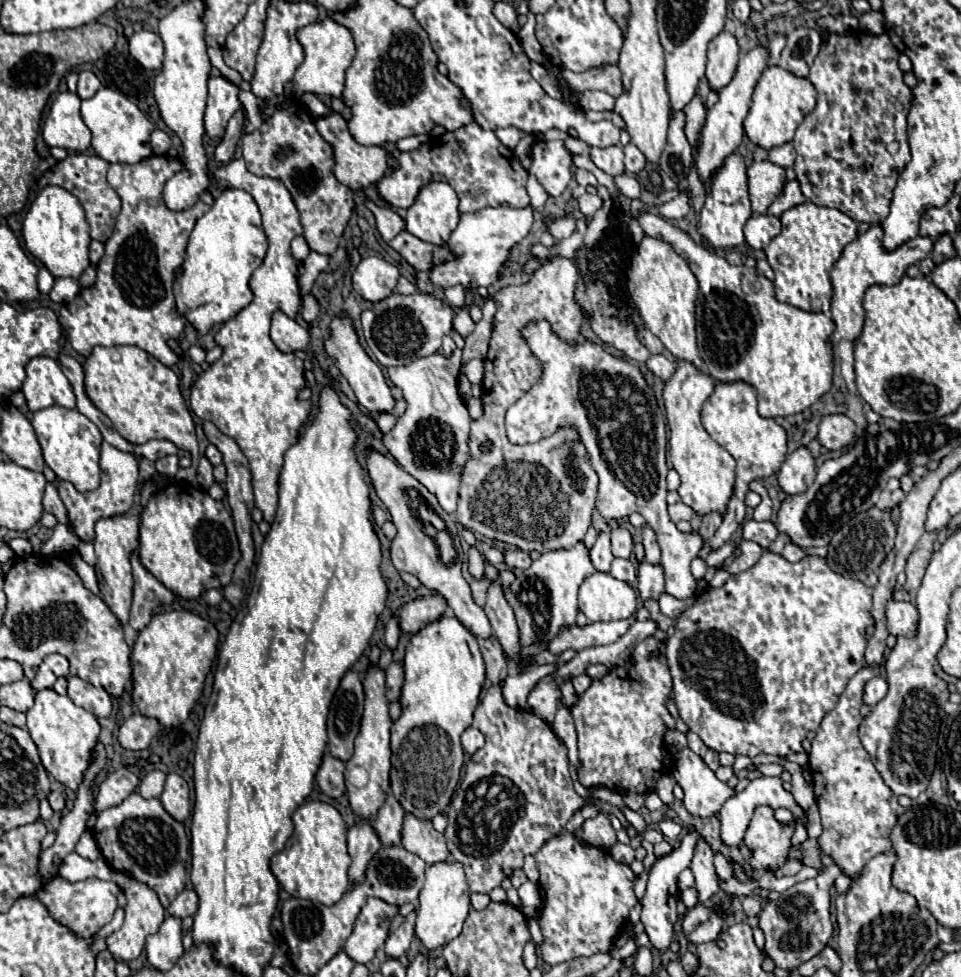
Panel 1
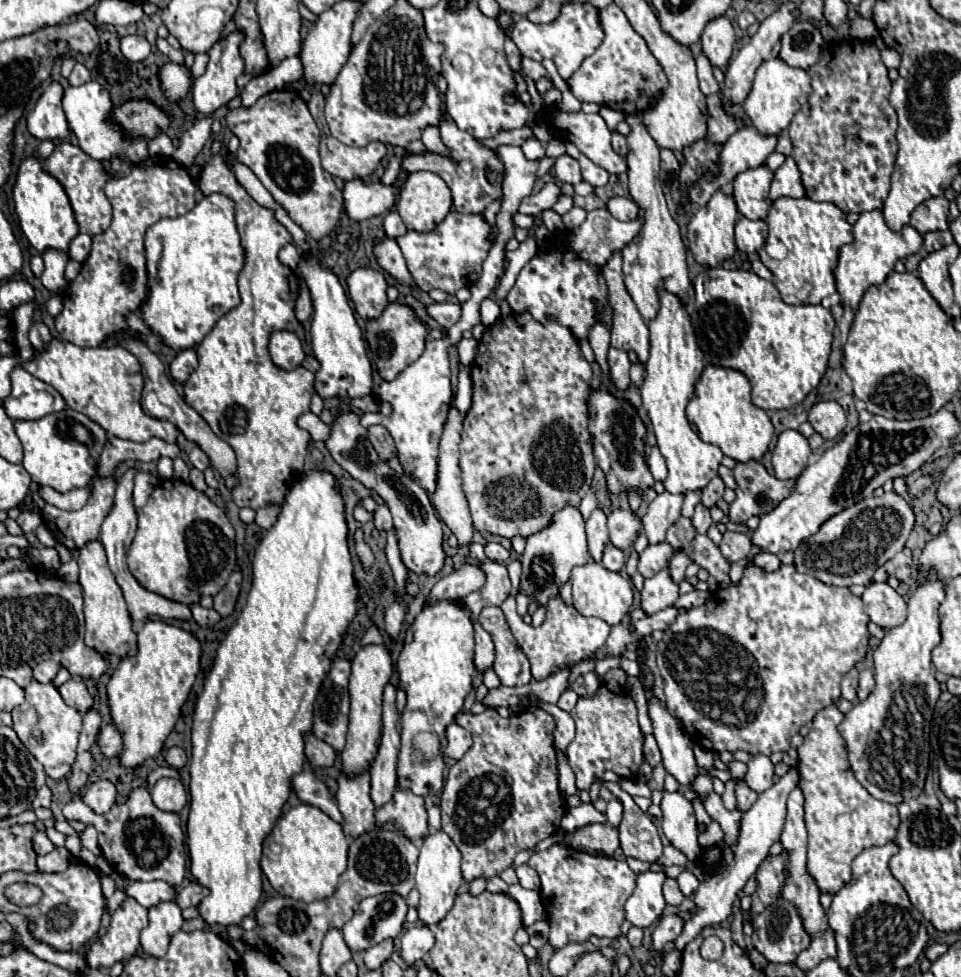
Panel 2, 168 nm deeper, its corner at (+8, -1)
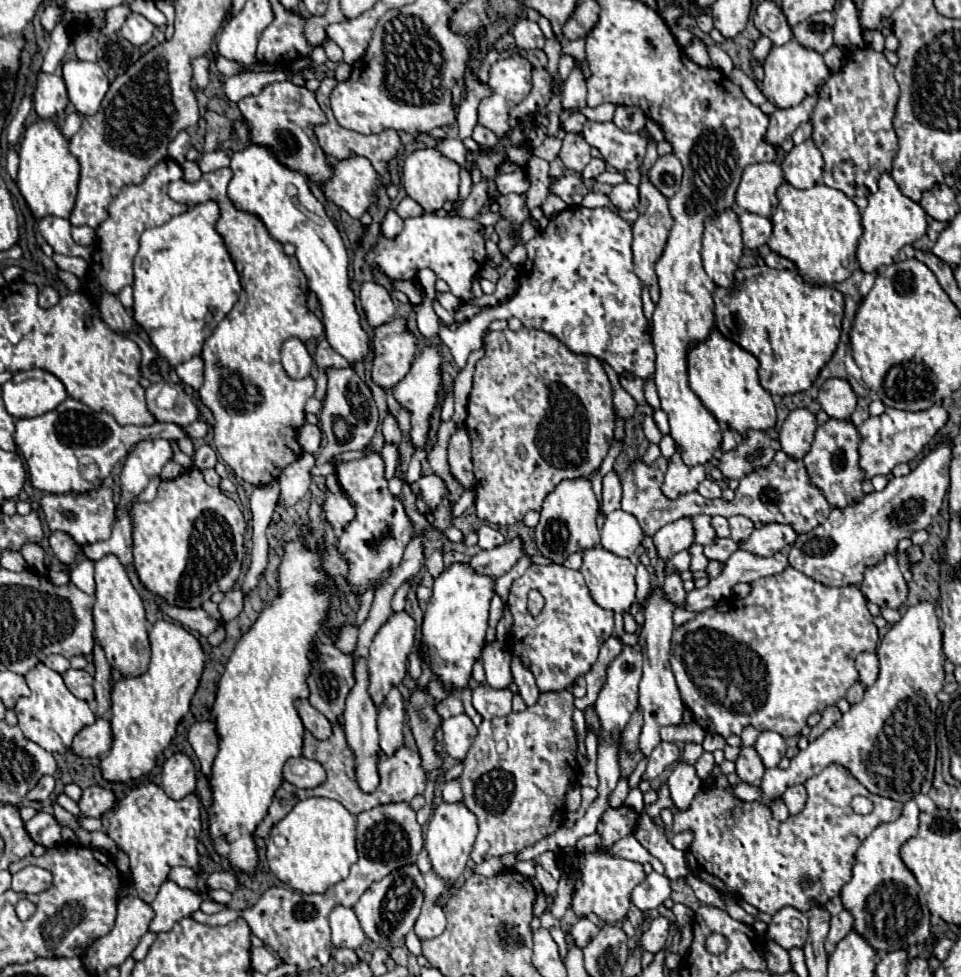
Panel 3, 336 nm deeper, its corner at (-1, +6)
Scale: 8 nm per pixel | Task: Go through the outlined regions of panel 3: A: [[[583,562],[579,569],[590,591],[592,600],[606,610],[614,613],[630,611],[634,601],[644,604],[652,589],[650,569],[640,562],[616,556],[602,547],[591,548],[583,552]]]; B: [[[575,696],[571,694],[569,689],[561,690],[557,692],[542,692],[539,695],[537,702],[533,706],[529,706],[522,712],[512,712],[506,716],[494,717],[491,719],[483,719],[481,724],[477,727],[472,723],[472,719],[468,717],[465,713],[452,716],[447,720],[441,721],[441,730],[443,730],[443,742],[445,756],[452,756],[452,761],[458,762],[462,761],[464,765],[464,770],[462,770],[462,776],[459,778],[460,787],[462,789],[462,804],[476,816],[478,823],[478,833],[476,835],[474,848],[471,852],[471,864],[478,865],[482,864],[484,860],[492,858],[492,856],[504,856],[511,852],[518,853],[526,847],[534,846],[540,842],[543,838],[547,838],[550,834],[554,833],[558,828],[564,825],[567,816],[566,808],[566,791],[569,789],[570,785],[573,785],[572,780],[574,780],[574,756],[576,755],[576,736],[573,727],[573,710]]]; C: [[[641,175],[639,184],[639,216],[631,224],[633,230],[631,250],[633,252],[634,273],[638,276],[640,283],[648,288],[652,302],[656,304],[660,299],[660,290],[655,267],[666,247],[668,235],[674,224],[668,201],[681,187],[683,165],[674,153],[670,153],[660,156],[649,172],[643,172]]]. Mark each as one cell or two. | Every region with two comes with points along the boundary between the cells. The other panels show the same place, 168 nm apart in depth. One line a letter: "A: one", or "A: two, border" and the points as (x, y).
A: two, border (636, 562), (636, 574), (633, 577), (636, 587), (636, 600)
B: two, border (478, 727), (473, 742), (460, 760)
C: two, border (649, 172), (649, 179), (668, 199)

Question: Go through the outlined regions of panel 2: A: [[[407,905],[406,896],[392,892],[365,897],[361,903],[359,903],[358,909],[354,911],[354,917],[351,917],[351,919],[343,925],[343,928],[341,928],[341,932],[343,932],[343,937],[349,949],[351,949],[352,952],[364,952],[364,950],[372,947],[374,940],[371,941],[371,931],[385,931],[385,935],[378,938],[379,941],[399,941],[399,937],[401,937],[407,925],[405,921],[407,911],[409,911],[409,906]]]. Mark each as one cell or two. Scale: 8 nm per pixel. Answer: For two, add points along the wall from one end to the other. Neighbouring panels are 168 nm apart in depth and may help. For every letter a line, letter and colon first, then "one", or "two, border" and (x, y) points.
A: one

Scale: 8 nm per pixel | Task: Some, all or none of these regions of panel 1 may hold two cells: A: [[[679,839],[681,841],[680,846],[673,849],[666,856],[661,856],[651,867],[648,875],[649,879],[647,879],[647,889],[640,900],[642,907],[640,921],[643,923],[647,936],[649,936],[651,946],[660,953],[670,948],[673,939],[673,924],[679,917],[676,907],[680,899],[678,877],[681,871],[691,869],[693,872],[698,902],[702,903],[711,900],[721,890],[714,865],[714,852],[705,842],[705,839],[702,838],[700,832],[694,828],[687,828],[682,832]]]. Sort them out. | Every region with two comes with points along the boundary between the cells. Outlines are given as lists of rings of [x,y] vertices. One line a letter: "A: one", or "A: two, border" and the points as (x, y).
A: two, border (702, 838), (691, 858), (690, 868)

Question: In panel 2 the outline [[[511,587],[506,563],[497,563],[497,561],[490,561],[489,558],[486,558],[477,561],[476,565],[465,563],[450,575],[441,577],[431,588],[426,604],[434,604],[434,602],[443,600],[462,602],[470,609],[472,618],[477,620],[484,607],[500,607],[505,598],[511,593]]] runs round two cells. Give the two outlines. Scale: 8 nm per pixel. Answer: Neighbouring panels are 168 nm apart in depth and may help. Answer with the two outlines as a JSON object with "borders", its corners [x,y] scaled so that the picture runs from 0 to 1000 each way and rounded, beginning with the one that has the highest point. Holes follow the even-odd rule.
{"borders":[[[[506,571],[496,574],[496,578],[504,582],[505,597],[501,603],[484,611],[482,616],[489,623],[493,635],[496,635],[504,621],[520,621],[532,607],[533,601],[527,576],[517,576],[517,574],[510,574]]],[[[484,576],[468,589],[459,591],[448,602],[443,618],[452,618],[461,614],[483,616],[489,607],[501,603],[506,590],[499,578]]]]}

